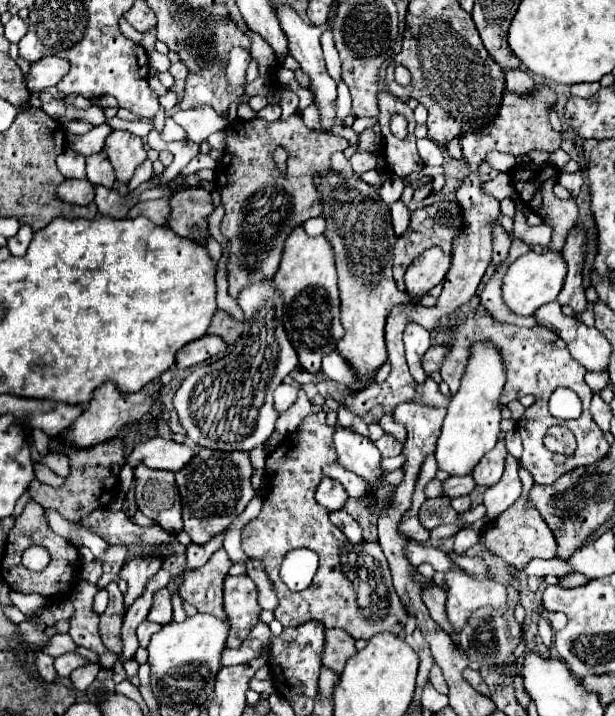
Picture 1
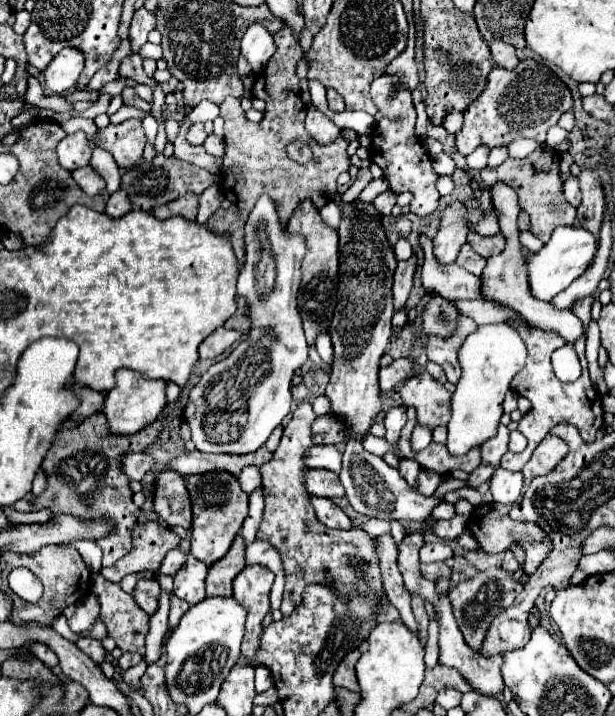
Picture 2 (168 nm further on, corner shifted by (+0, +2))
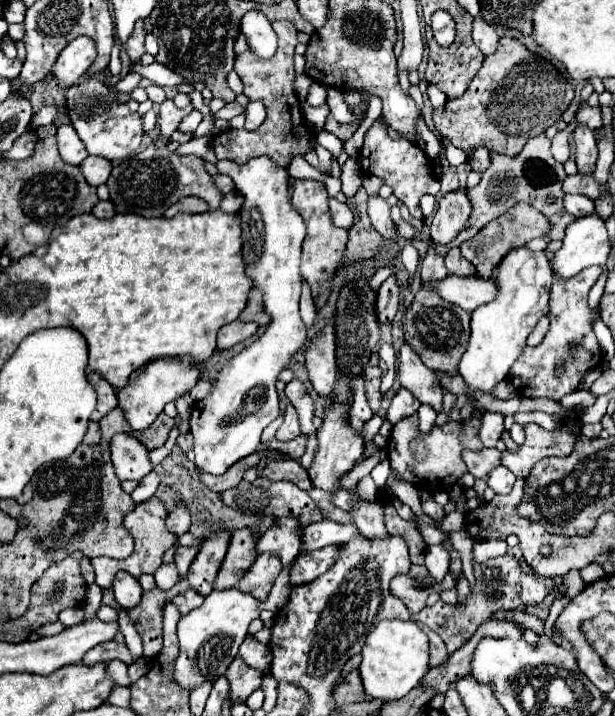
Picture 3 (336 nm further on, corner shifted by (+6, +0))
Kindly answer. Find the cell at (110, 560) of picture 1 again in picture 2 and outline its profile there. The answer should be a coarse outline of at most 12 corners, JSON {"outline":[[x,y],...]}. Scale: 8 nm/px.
{"outline":[[102,413],[56,433],[48,489],[16,511],[110,517],[102,567],[132,549],[140,509],[126,453],[154,443],[162,421],[112,435]]}

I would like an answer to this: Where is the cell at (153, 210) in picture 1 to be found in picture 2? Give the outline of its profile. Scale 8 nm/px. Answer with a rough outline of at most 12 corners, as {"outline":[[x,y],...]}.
{"outline":[[188,193],[152,209],[158,219],[184,217],[194,221],[198,195]]}

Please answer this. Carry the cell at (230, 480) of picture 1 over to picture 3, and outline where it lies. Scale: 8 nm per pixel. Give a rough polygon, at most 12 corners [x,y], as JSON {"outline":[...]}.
{"outline":[[230,533],[210,535],[188,571],[190,587],[206,597],[228,549]]}

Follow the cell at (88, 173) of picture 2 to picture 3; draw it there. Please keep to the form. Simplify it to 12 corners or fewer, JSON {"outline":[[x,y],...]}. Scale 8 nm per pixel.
{"outline":[[86,157],[82,169],[90,185],[106,183],[112,163],[108,159]]}

